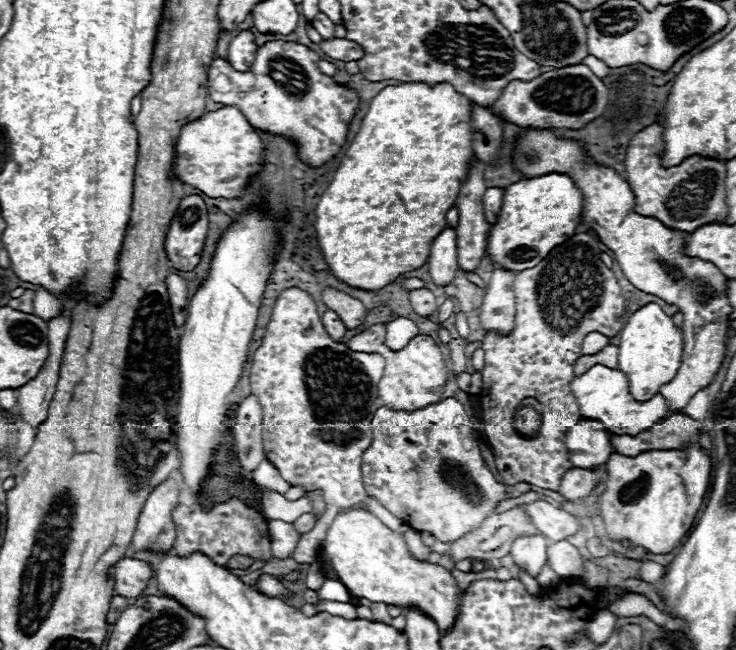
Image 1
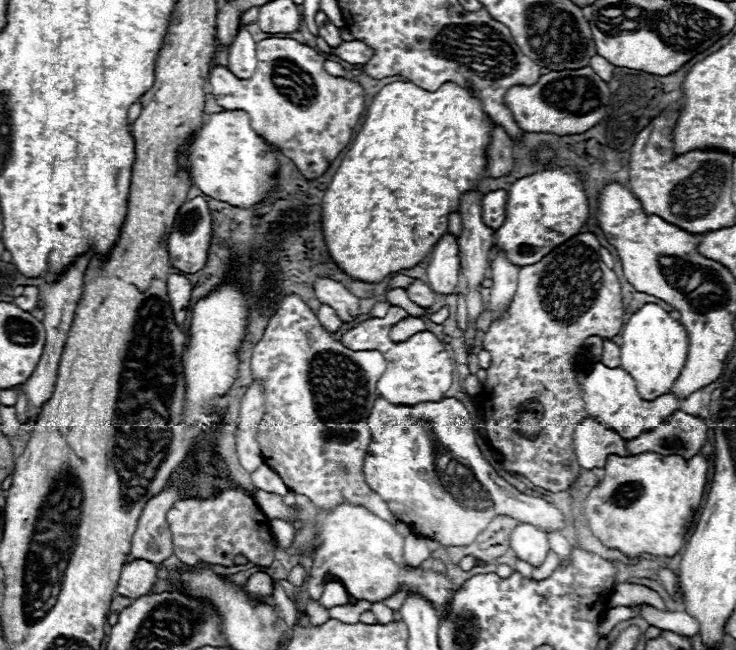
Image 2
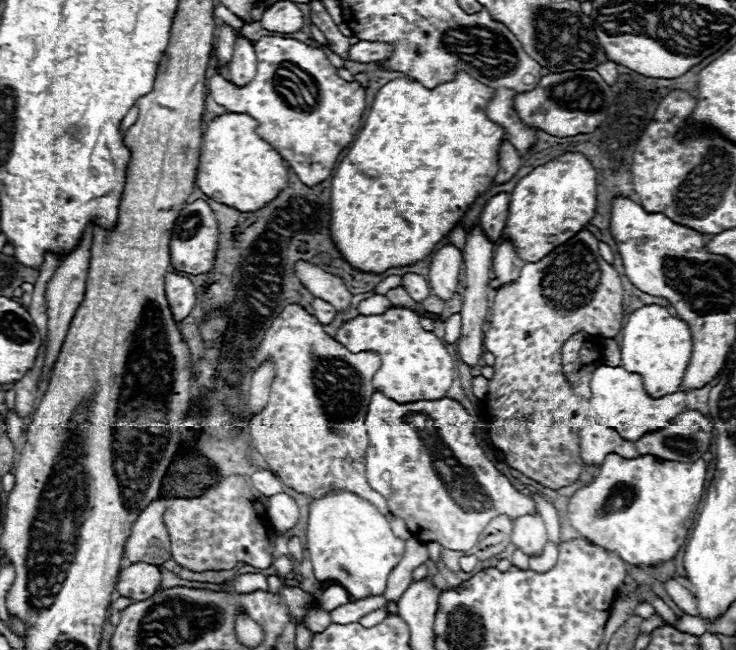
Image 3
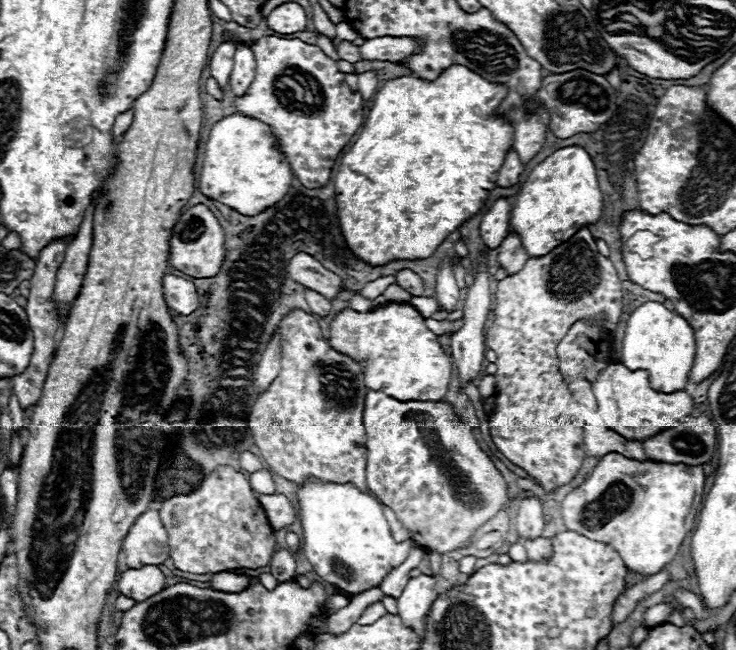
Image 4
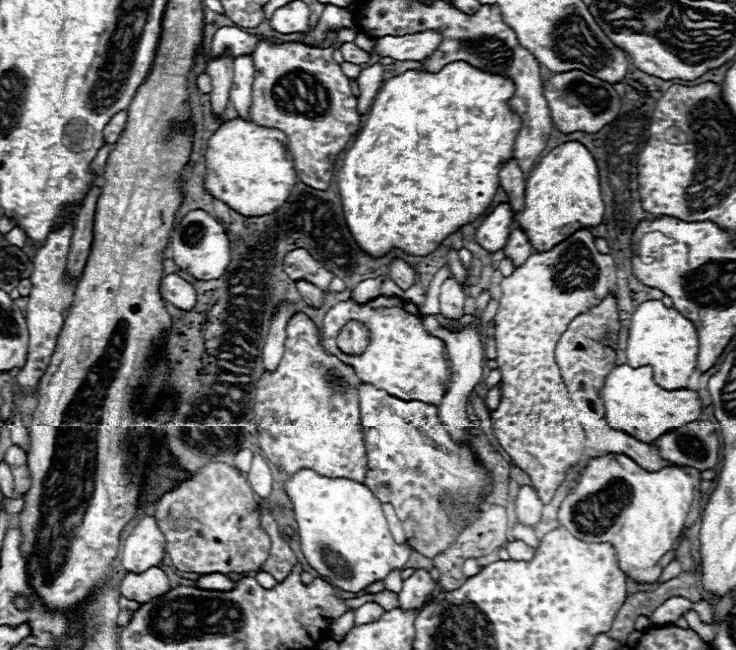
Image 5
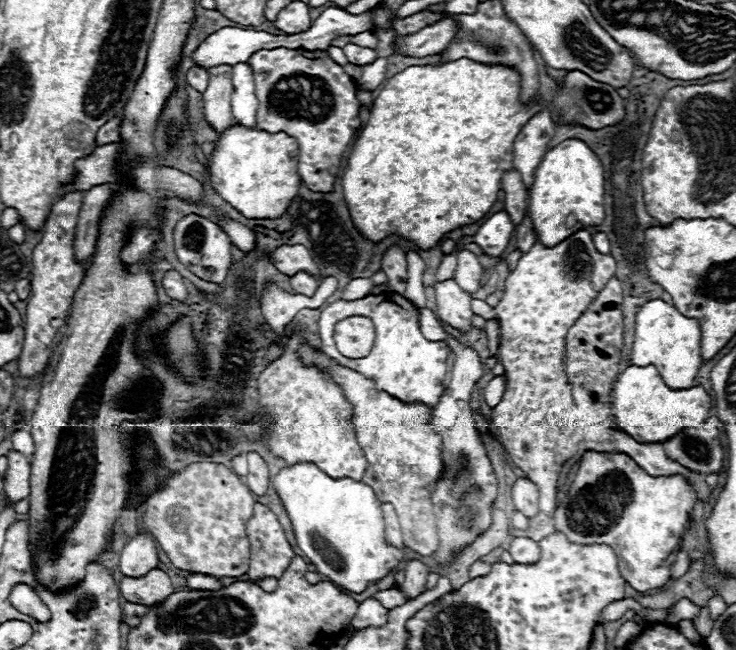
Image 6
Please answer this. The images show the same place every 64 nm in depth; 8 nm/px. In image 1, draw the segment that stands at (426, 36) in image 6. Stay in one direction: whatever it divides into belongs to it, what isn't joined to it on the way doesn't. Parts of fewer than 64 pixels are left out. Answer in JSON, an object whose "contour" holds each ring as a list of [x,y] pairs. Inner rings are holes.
{"contour":[[[330,38],[330,40],[322,40],[320,44],[320,50],[328,56],[328,58],[336,58],[336,60],[358,60],[362,58],[362,48],[346,38]]]}

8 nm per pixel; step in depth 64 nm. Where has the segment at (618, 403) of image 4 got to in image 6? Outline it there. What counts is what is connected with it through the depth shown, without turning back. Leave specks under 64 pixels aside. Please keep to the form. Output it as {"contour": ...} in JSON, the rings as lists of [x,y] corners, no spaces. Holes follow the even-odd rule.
{"contour":[[[628,366],[616,376],[616,382],[612,386],[610,416],[618,430],[626,430],[626,434],[638,438],[638,442],[664,442],[686,426],[698,426],[706,422],[708,412],[710,396],[702,386],[672,390],[660,380],[654,366]]]}

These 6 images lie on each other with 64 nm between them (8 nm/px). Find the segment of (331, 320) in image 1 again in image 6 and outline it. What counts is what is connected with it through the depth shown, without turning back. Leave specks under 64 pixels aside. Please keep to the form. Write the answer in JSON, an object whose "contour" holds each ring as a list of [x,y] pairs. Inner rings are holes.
{"contour":[[[298,272],[298,274],[290,276],[290,284],[298,294],[304,294],[304,296],[314,296],[314,292],[318,288],[318,282],[312,276],[308,276],[306,272]]]}

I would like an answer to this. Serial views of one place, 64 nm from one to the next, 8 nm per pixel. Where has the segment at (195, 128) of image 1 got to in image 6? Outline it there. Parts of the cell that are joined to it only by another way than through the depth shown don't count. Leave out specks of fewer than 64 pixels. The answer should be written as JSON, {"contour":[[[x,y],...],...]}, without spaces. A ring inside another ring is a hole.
{"contour":[[[234,124],[226,128],[208,162],[210,184],[232,208],[246,218],[278,218],[298,194],[298,146],[284,132],[266,132]]]}

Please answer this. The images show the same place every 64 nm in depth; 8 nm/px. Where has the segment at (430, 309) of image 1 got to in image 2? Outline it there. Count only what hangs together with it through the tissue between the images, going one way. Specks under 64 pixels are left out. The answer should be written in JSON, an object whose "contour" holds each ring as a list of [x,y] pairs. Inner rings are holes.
{"contour":[[[416,280],[416,282],[408,288],[408,298],[410,298],[414,304],[418,304],[420,308],[424,308],[424,310],[428,310],[428,308],[434,304],[434,292],[432,292],[432,288],[426,286],[426,284],[420,282],[420,280]]]}

